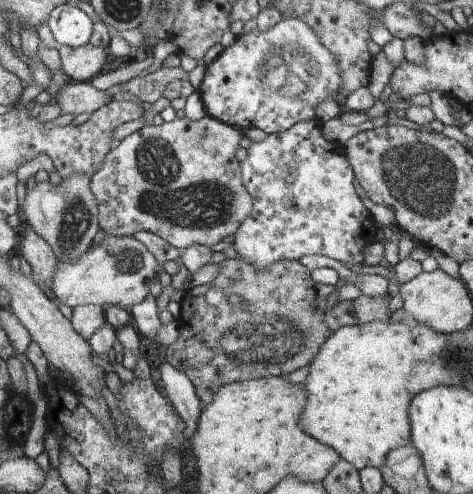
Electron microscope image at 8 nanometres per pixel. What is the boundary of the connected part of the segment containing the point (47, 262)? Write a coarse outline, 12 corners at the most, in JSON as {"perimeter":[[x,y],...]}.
{"perimeter":[[23,223],[20,253],[40,290],[52,290],[58,261],[48,242]]}

